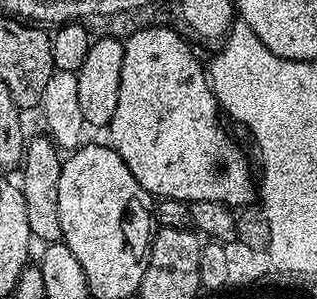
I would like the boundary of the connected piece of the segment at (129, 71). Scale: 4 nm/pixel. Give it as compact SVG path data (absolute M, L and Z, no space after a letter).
M164 25L148 26L125 38L120 99L116 99L116 115L112 115L108 126L109 144L118 152L120 159L124 159L128 171L136 175L136 183L140 183L151 198L183 203L210 200L221 201L229 207L249 206L256 197L255 178L254 181L250 178L250 165L245 155L226 138L222 130L223 118L219 103L210 89L207 70L203 62L202 65L198 62L190 46L191 42L186 37Z

